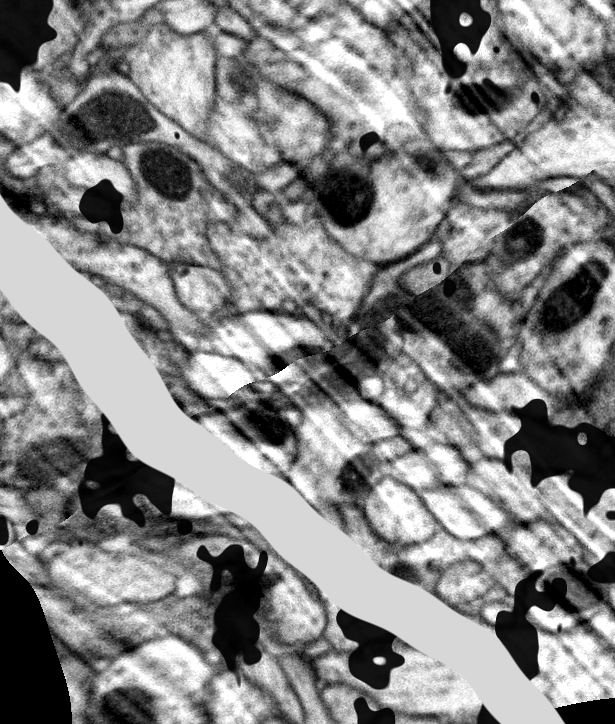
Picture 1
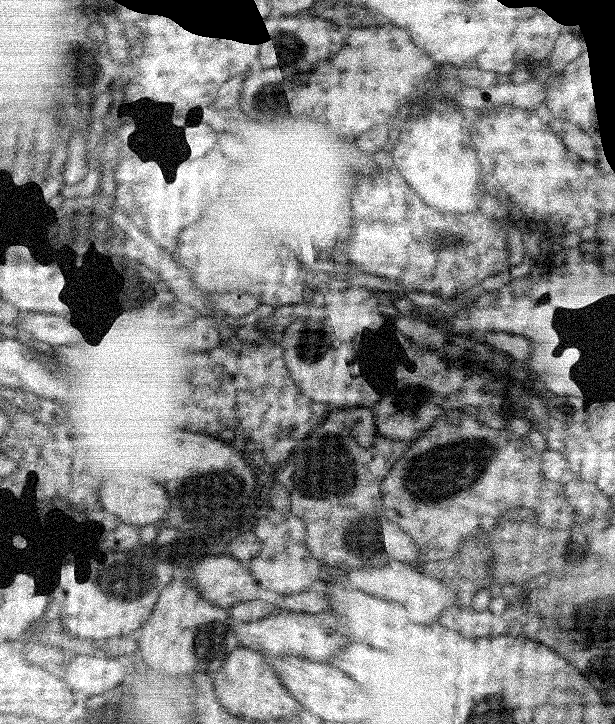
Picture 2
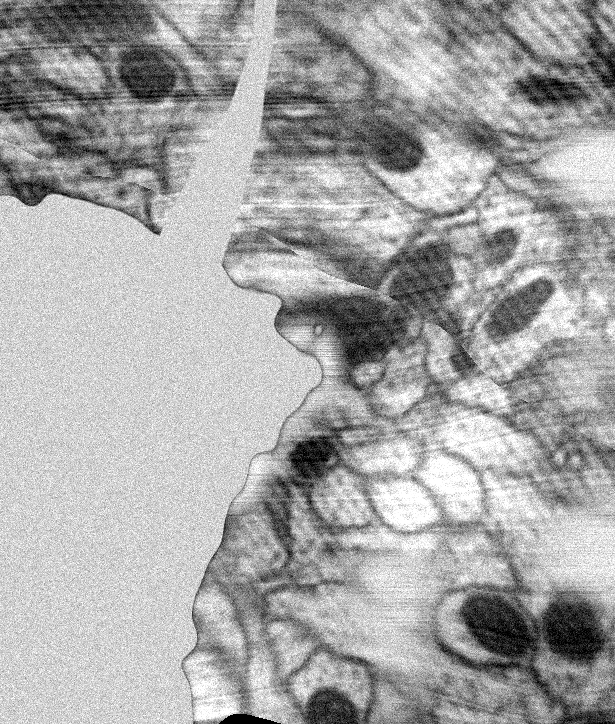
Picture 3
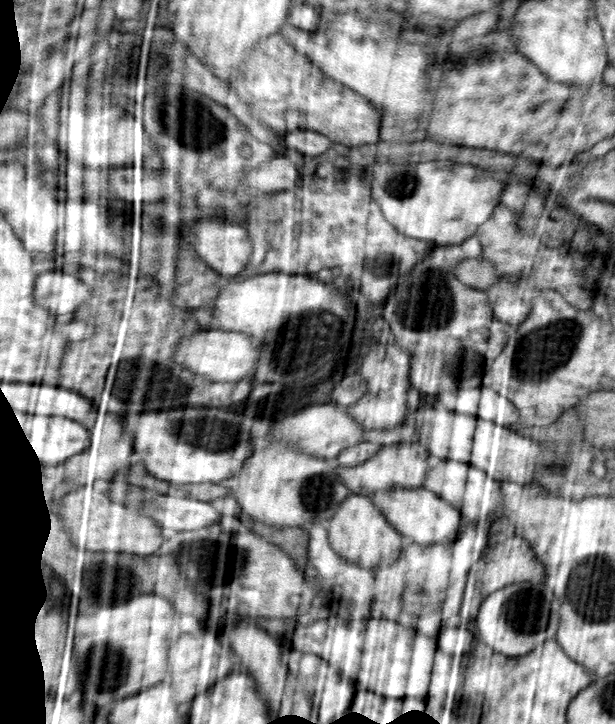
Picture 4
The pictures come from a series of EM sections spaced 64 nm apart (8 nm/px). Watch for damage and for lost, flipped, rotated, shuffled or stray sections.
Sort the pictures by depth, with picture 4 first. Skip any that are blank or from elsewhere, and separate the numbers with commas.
4, 2, 3, 1

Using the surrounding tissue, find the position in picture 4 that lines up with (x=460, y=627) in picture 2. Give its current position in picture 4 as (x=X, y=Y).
(x=560, y=485)

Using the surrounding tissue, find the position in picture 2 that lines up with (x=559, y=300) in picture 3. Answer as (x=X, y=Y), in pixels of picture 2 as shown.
(x=510, y=460)

